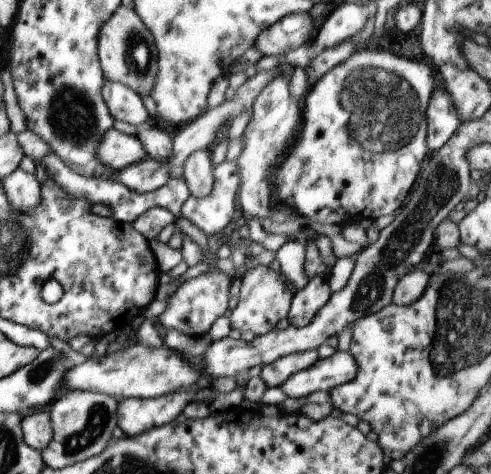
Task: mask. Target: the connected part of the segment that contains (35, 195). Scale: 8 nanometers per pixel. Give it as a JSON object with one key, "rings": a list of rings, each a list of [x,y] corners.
{"rings":[[[20,168],[10,173],[2,182],[4,194],[13,210],[18,213],[29,213],[41,203],[41,186],[34,174]]]}

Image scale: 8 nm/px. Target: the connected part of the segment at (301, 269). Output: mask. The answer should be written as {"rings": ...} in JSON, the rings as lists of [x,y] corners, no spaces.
{"rings":[[[287,241],[276,252],[280,263],[279,271],[294,285],[296,292],[306,288],[309,276],[305,271],[305,244],[300,241]]]}

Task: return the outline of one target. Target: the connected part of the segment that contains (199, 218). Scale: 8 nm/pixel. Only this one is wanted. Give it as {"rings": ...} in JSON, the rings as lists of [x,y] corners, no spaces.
{"rings":[[[226,159],[214,169],[214,184],[212,192],[206,198],[196,198],[190,195],[190,198],[186,200],[181,213],[183,214],[183,220],[188,219],[191,223],[194,223],[196,228],[204,231],[208,236],[214,236],[218,232],[229,230],[232,222],[234,221],[235,213],[238,212],[237,192],[240,186],[241,168],[235,160]]]}

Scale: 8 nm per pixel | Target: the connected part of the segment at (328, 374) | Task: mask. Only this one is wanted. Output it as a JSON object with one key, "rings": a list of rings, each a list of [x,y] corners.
{"rings":[[[337,349],[332,356],[318,359],[310,368],[296,371],[279,388],[290,398],[304,399],[314,391],[330,392],[334,387],[351,382],[358,371],[355,356],[349,350]]]}

